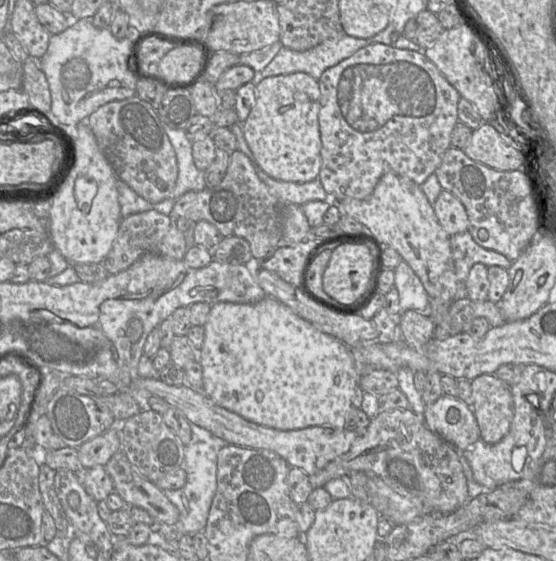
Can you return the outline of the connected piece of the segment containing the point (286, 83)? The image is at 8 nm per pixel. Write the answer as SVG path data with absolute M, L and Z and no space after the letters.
M303 72L261 77L256 74L251 81L255 85L255 104L242 123L244 138L259 166L271 177L290 182L307 182L318 178L321 168L321 138L318 114L320 88L318 80Z

